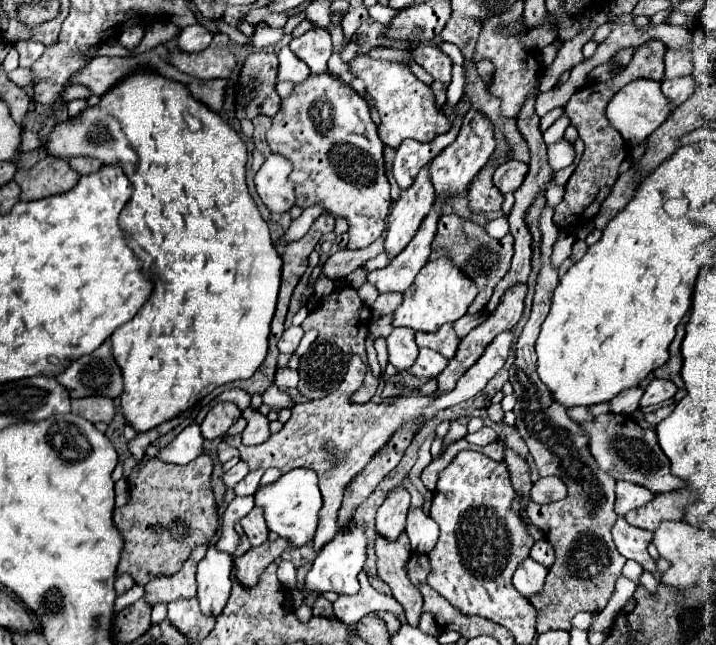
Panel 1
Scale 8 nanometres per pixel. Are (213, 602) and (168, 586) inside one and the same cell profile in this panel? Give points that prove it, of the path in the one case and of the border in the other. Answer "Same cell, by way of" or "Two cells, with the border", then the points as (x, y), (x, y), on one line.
Two cells, with the border (197, 596), (197, 579), (195, 574), (197, 574), (198, 563), (204, 558), (204, 555), (206, 554), (207, 546)

